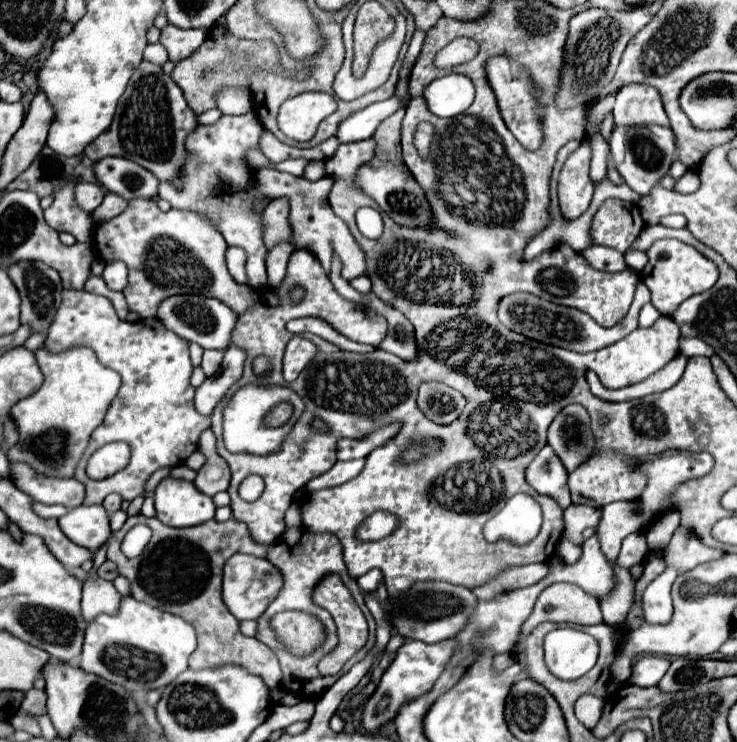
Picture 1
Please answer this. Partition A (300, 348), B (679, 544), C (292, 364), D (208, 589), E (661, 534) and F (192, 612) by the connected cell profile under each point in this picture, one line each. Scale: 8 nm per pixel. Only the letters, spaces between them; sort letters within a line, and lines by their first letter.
A C
B
D F
E

